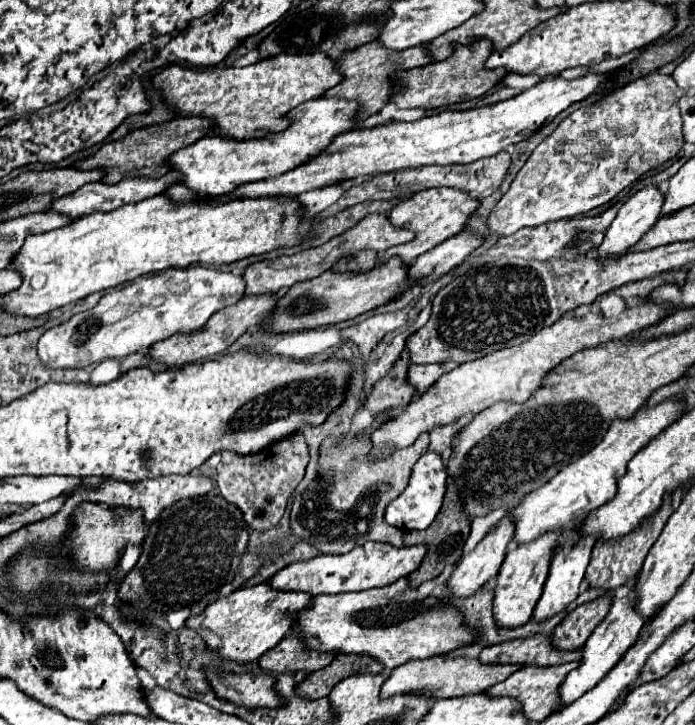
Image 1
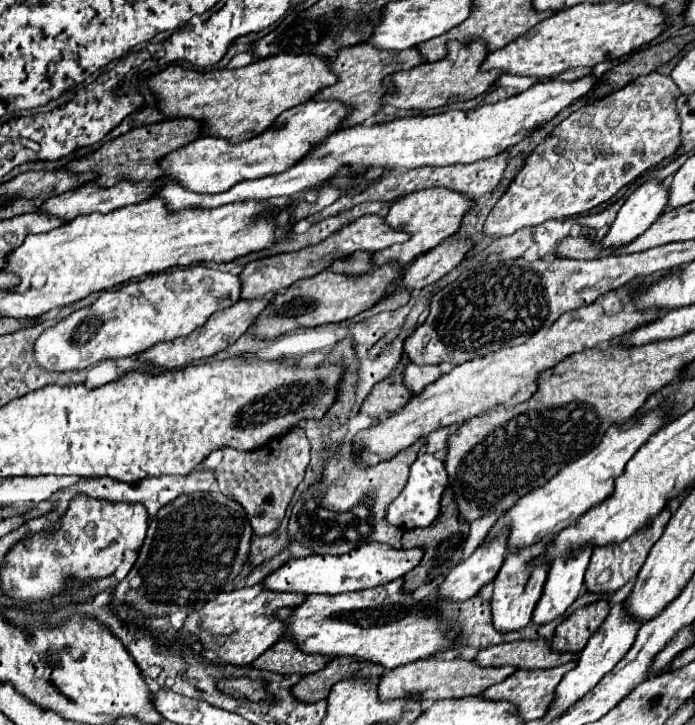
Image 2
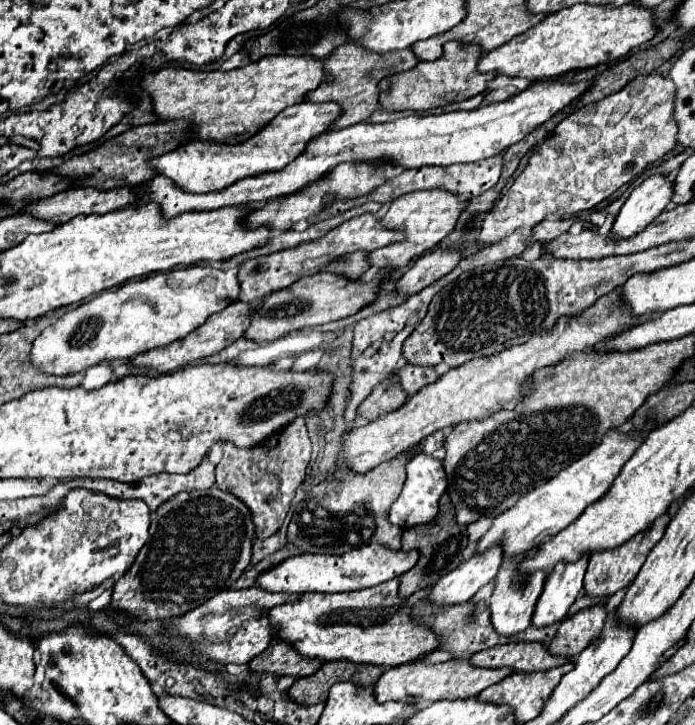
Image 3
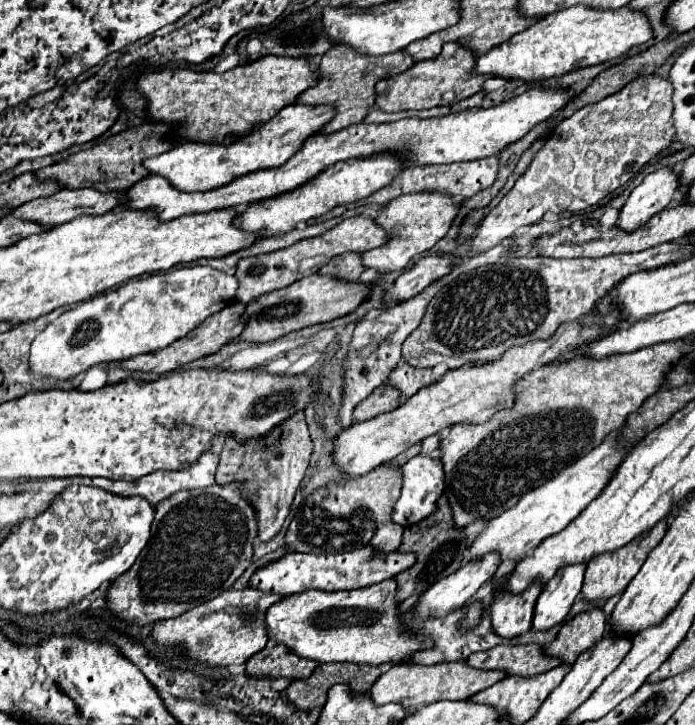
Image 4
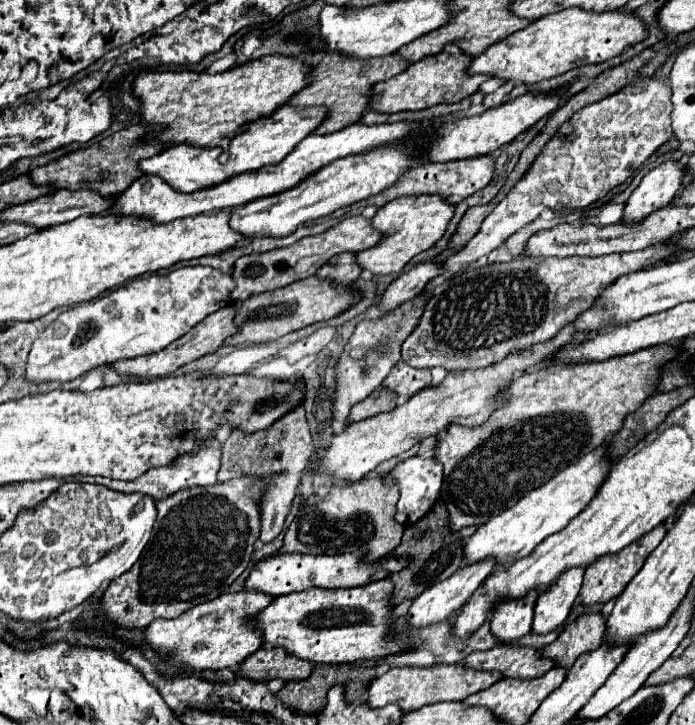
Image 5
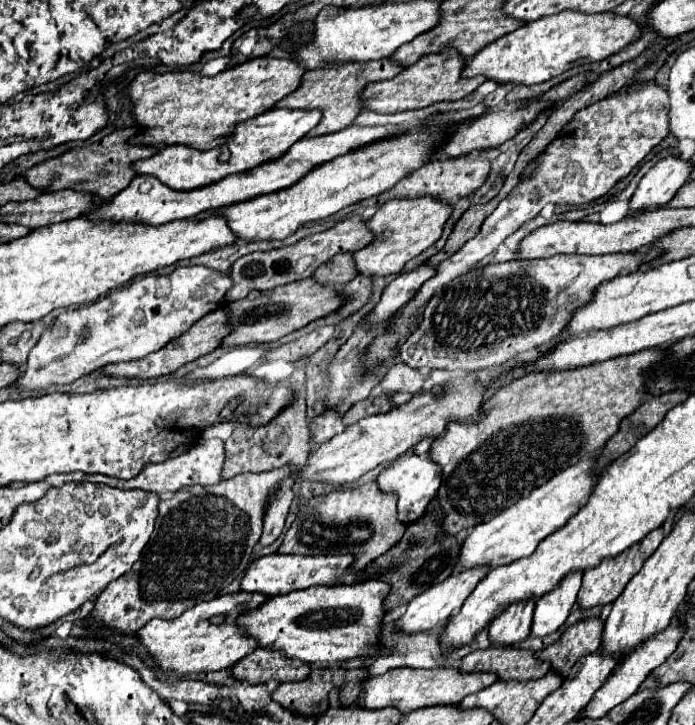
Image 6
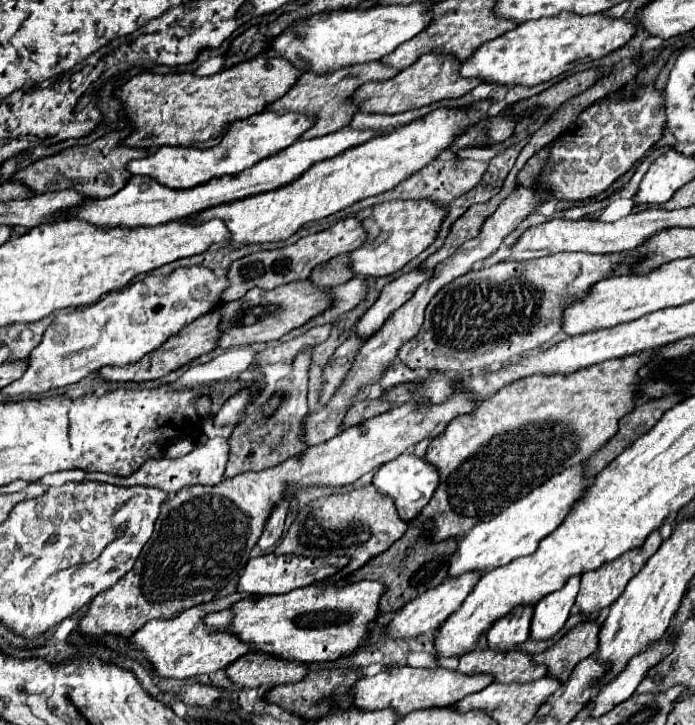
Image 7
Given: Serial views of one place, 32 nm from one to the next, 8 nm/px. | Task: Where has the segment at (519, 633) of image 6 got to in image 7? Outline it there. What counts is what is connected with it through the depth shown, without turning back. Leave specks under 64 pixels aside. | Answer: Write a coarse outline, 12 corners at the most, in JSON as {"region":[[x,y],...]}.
{"region":[[516,608],[488,630],[488,648],[510,652],[530,636],[532,608]]}

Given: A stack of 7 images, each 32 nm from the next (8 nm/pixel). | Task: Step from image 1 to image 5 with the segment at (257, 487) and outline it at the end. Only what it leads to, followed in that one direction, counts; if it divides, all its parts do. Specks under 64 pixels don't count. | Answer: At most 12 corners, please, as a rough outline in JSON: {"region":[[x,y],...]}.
{"region":[[296,406],[258,432],[234,428],[218,482],[276,476],[262,500],[260,542],[284,526],[314,454]]}

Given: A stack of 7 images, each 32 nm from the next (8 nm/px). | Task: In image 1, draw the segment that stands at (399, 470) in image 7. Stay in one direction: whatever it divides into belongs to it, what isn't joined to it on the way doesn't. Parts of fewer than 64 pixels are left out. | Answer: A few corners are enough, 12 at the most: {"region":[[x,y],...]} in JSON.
{"region":[[436,452],[414,464],[386,508],[404,532],[428,528],[442,506],[446,466]]}

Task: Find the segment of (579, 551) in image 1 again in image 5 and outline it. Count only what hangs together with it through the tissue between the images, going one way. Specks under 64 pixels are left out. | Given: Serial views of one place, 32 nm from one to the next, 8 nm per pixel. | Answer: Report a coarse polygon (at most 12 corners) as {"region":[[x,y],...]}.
{"region":[[572,568],[538,596],[532,634],[564,624],[584,568]]}

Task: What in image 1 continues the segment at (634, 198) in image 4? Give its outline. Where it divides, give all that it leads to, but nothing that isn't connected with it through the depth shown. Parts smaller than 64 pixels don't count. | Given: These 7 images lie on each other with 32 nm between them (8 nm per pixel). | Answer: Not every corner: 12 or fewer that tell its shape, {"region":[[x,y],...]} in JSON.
{"region":[[658,186],[628,198],[598,246],[598,258],[622,256],[656,220]]}

